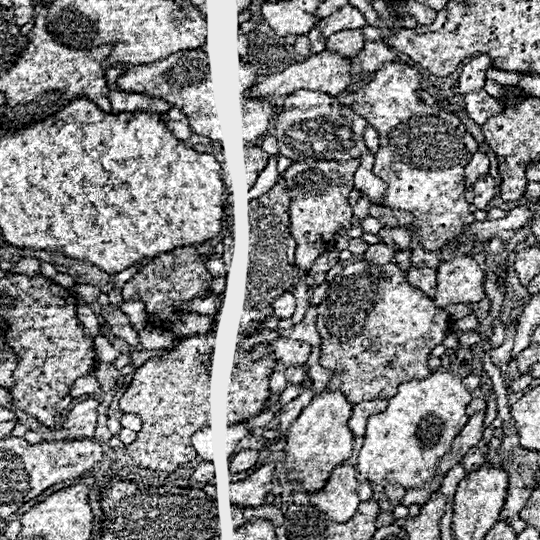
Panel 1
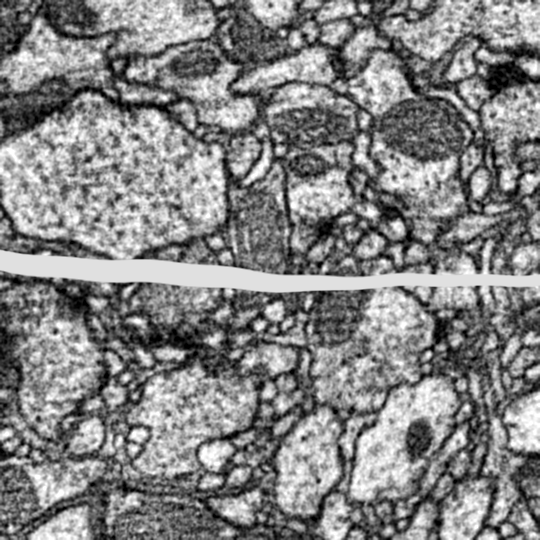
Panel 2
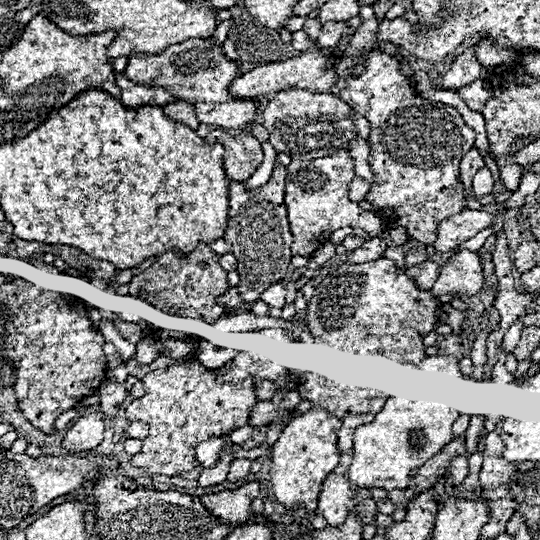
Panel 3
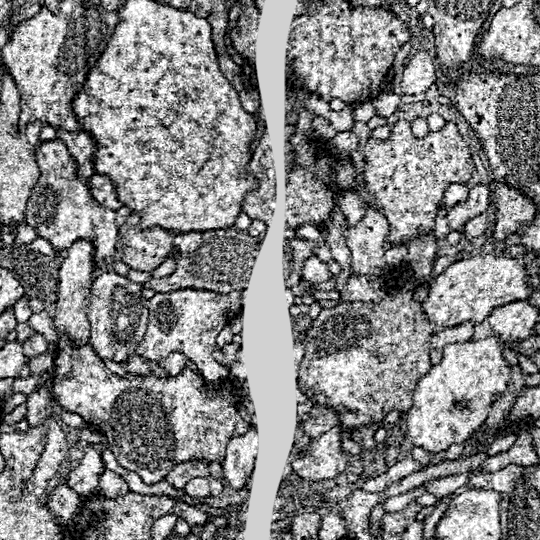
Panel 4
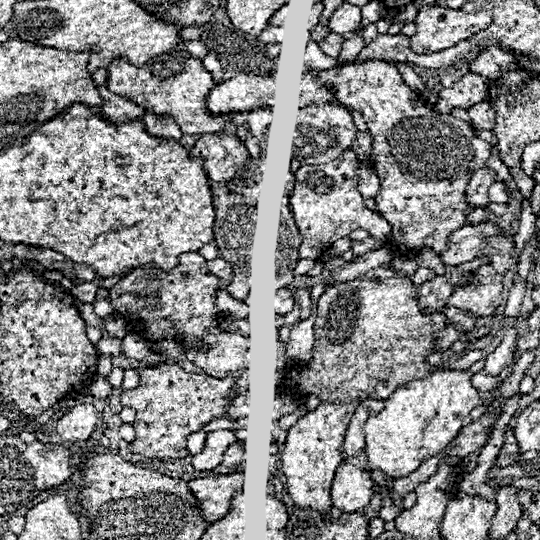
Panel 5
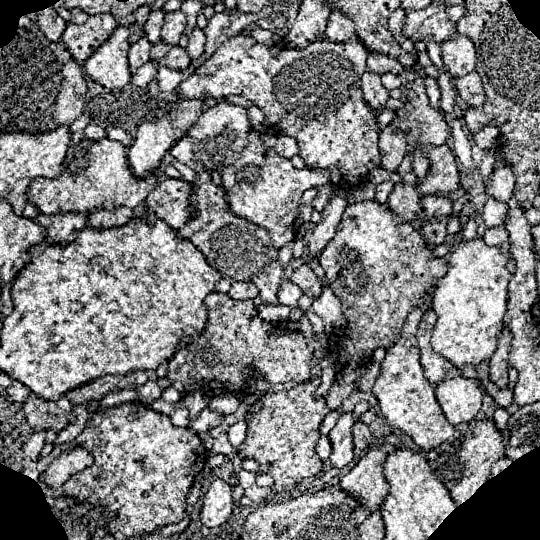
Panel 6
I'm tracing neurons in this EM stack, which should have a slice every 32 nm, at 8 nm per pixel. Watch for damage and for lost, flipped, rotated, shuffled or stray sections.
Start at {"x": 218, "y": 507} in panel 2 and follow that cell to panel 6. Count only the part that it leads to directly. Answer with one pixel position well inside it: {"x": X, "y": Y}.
{"x": 365, "y": 481}

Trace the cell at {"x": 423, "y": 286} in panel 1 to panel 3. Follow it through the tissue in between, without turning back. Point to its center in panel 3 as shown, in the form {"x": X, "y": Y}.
{"x": 425, "y": 274}

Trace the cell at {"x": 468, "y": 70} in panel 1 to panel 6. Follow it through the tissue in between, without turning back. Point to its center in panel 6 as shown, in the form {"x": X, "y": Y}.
{"x": 311, "y": 24}

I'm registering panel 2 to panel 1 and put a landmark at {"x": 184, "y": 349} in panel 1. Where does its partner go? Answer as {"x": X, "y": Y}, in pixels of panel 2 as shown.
{"x": 193, "y": 360}

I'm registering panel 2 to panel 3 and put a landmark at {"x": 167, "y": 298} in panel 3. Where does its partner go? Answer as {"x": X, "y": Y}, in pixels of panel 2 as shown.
{"x": 166, "y": 315}

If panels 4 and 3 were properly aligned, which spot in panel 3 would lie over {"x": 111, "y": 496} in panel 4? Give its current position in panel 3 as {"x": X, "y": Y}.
{"x": 486, "y": 95}

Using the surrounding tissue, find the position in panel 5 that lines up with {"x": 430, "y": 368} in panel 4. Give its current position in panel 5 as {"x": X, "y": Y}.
{"x": 387, "y": 400}

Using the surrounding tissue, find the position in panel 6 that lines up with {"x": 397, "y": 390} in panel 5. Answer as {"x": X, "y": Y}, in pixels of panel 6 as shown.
{"x": 436, "y": 295}

